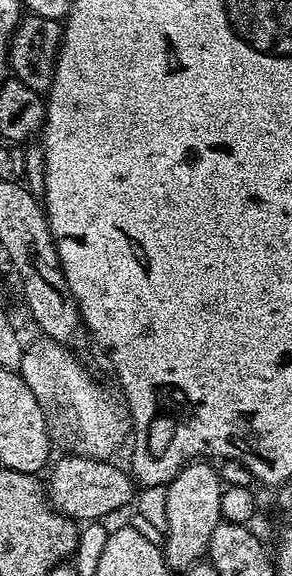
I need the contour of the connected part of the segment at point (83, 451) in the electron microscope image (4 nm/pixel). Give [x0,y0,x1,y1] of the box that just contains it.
[18,335,130,459]

